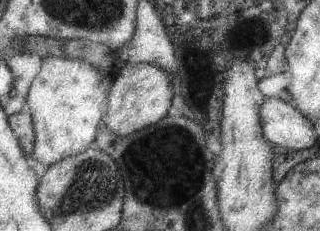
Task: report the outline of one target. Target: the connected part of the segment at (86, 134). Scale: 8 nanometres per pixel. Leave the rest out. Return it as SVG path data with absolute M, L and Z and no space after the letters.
M55 56L43 59L40 72L34 79L26 98L37 132L33 158L42 162L47 168L52 168L64 159L82 154L90 148L92 141L97 140L98 127L106 119L109 109L110 82L106 77L101 68L85 60L70 60Z

